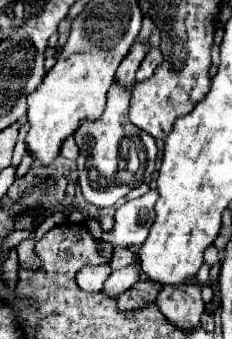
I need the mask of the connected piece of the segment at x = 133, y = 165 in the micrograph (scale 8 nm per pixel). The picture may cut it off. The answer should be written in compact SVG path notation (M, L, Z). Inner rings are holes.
M117 82L111 86L107 94L107 106L99 120L85 122L75 132L75 140L79 146L77 170L79 170L79 186L87 202L95 204L97 208L115 206L121 198L125 198L133 188L143 182L151 182L151 174L155 172L157 160L157 144L155 138L145 134L143 130L131 124L129 112L131 92ZM93 168L97 172L93 172Z

